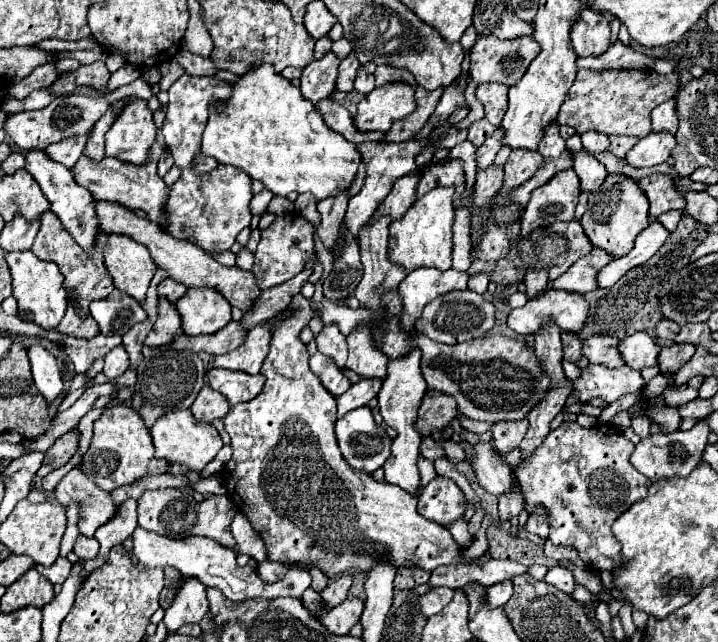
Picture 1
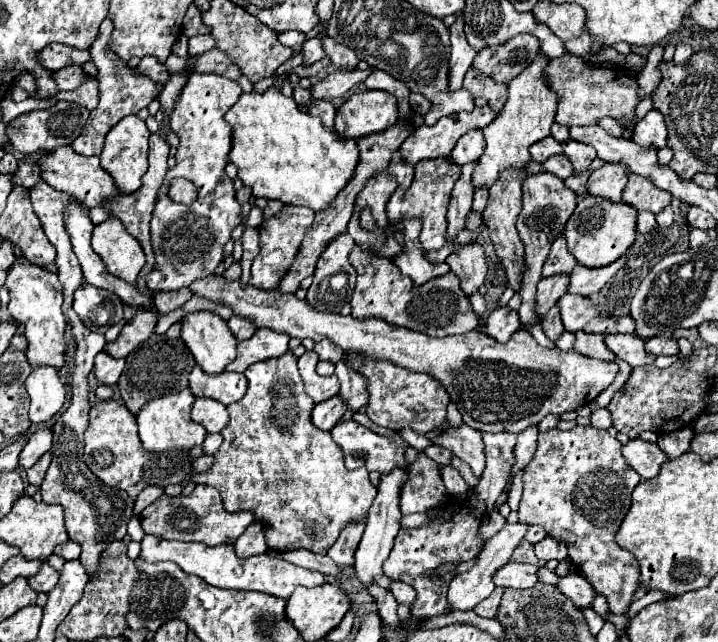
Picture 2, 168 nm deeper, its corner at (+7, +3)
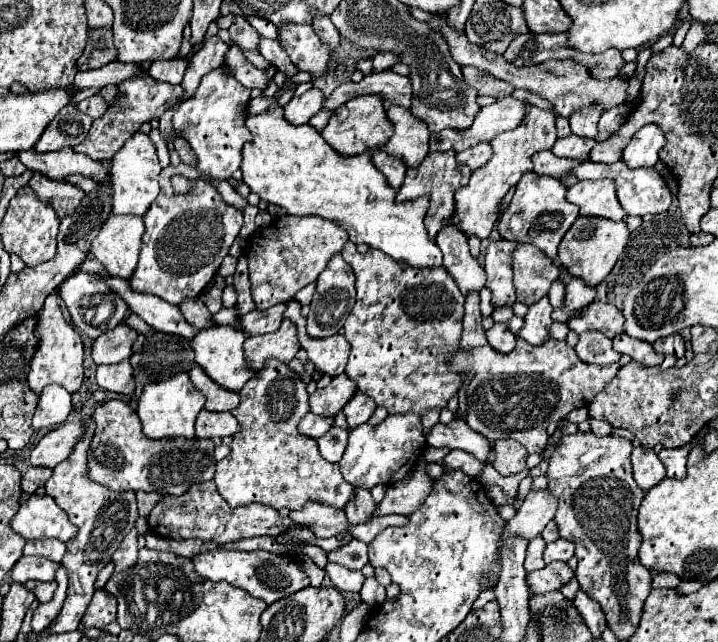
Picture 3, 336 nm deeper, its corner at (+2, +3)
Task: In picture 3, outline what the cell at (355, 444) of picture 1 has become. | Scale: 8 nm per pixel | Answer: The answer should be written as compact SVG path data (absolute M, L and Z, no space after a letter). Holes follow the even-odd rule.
M415 413L389 415L383 423L375 427L365 423L349 431L349 443L339 465L345 481L349 481L353 487L371 489L379 483L393 485L401 481L417 465L423 449L425 439L421 435L421 419Z

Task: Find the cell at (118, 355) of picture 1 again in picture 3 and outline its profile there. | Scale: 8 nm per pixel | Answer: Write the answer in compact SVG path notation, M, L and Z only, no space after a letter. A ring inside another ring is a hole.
M121 361L117 365L99 365L97 367L97 385L105 391L133 395L135 381L133 381L133 369L131 369L129 361Z

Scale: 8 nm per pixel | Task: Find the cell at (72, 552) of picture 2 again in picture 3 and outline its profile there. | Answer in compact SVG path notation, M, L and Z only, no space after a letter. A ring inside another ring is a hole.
M45 539L45 541L35 541L35 543L27 541L25 549L23 549L23 555L39 555L39 557L47 557L57 563L61 563L65 553L67 553L65 543L61 543L57 539Z

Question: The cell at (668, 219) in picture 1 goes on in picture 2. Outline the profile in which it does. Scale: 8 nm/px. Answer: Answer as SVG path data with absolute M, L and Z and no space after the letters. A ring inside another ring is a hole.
M638 213L638 219L636 219L636 229L638 233L650 233L652 229L656 229L656 219L652 213Z

